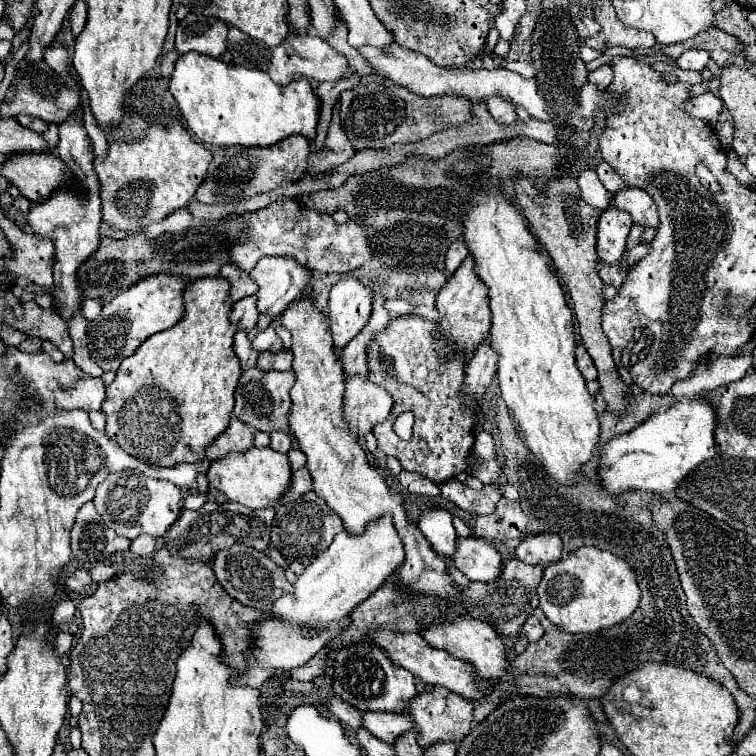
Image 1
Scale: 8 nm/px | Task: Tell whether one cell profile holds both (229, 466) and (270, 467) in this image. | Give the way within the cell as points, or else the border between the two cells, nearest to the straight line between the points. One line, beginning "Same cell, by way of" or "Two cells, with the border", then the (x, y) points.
Same cell, by way of (254, 478)

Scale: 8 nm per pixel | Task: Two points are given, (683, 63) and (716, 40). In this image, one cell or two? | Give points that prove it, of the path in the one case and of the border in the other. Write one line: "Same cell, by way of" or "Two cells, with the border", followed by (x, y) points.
Two cells, with the border (675, 60), (678, 57), (680, 57), (680, 55), (682, 55), (684, 51), (688, 51), (688, 49), (705, 49), (706, 51), (709, 51), (711, 58)

